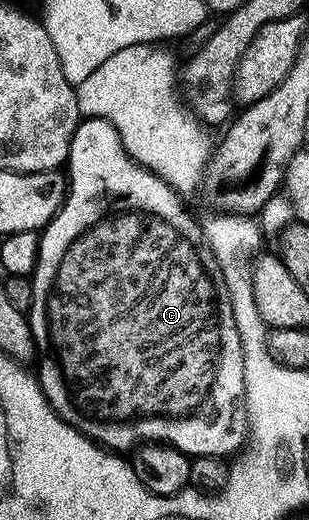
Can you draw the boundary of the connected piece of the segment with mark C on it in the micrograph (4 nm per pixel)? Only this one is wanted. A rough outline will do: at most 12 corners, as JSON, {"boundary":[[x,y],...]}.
{"boundary":[[84,119],[40,235],[38,387],[113,453],[235,456],[224,272]]}

